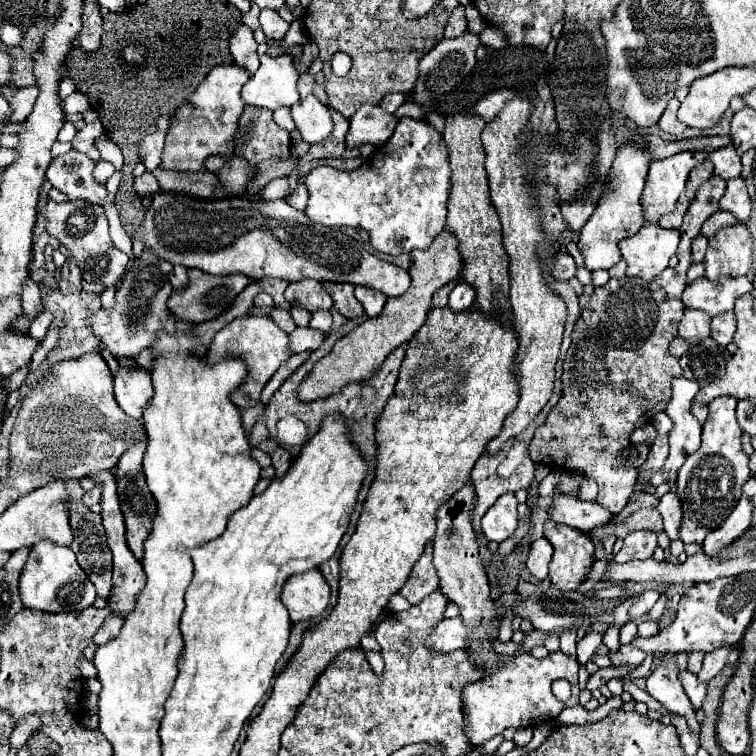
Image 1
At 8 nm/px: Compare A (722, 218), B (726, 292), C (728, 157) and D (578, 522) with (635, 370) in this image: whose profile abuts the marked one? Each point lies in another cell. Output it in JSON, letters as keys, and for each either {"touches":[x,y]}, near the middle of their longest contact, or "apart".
{"A":{"touches":[706,220]},"B":{"touches":[681,296]},"C":{"touches":[719,176]},"D":{"touches":[605,507]}}

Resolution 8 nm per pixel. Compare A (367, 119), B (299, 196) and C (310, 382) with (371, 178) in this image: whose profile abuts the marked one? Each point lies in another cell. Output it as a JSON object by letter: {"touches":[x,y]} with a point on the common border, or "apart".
{"A":{"touches":[389,137]},"B":{"touches":[308,196]},"C":{"touches":[423,248]}}

